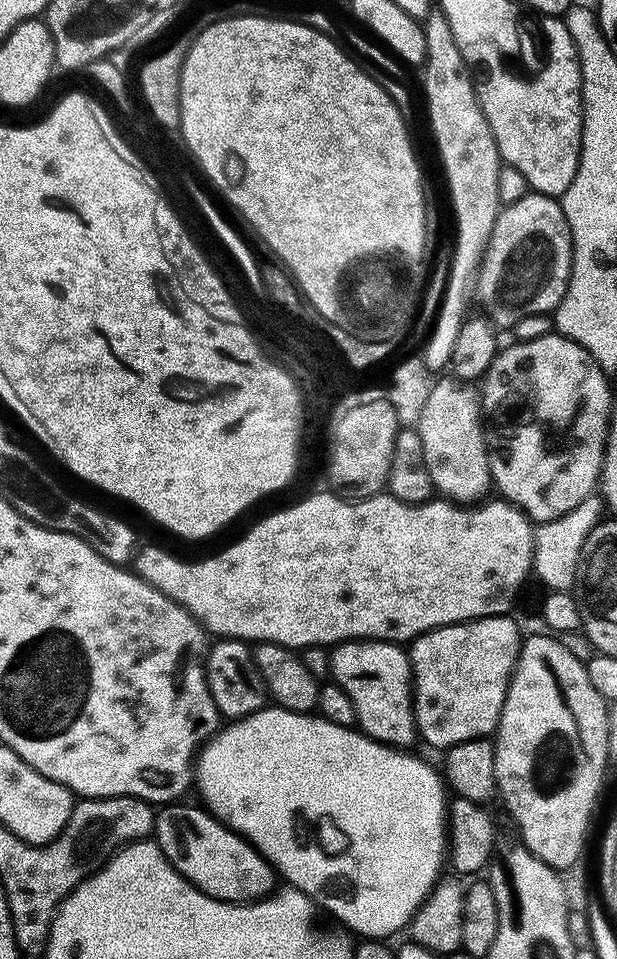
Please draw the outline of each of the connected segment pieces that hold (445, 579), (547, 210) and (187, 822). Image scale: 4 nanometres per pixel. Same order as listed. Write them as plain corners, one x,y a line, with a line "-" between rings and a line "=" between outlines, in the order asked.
328,492
308,496
301,504
284,508
281,512
258,521
237,544
230,545
225,552
220,552
209,560
196,560
191,564
188,560
175,560
170,553
160,548
141,547
134,561
134,571
146,583
154,586
154,590
166,594
166,598
184,607
204,627
205,632
220,640
243,640
252,646
277,644
293,650
331,649
338,644
348,644
351,640
382,640
386,644
404,646
439,628
469,624
472,620
485,620
491,616
512,616
515,613
516,603
524,592
524,583
528,576
530,580
534,572
532,559
536,549
534,525
520,508
503,498
492,498
475,506
461,506
443,498
433,498
427,504
407,504
391,494
353,502
339,494
=
530,194
522,202
509,204
501,211
489,240
488,250
476,277
475,298
484,303
487,319
497,329
515,329
530,316
548,316
555,313
566,298
568,283
572,277
572,231
564,213
564,205
551,196
=
177,802
161,807
156,814
155,843
160,845
162,854
202,894
227,904
254,904
257,900
266,900
278,888
278,877
273,868
258,854
258,850
244,837
230,831
221,820
203,807
191,808
188,802

